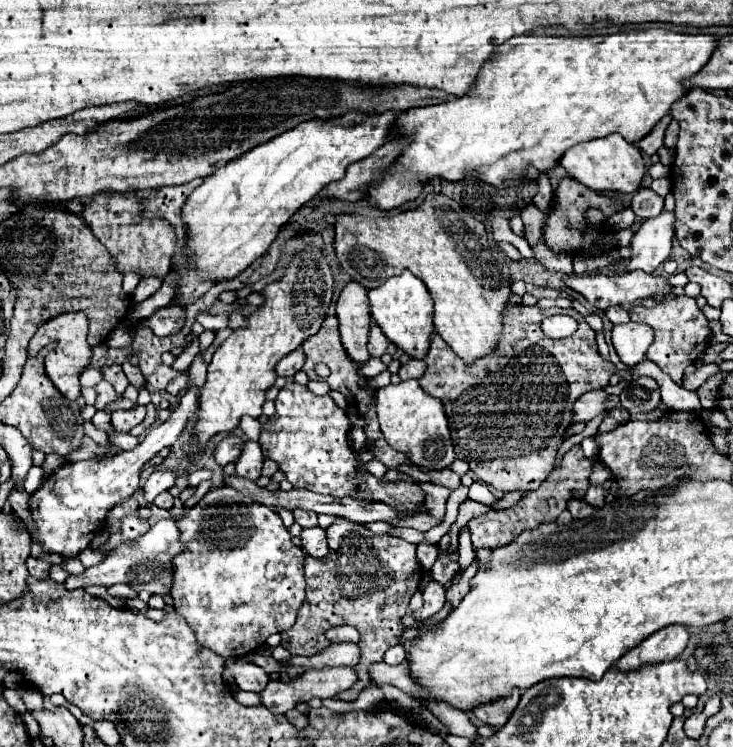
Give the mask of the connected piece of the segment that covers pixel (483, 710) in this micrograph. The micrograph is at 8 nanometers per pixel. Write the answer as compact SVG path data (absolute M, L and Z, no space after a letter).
M515 689L513 695L507 697L507 699L493 701L493 703L489 703L489 705L481 705L481 707L473 709L473 715L475 715L479 721L483 721L483 723L501 729L501 727L507 723L507 717L515 711L515 707L517 707L517 703L519 703L519 697L521 697L521 691Z

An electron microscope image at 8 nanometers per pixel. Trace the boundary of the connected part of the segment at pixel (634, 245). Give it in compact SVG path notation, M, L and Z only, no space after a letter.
M661 213L659 217L647 219L629 245L631 257L627 261L627 271L641 269L645 273L653 273L661 263L665 263L675 237L673 225L675 213Z

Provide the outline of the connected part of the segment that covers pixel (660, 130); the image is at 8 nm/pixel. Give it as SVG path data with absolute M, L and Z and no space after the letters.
M665 115L665 117L651 129L651 133L637 143L637 147L639 147L643 153L647 153L647 155L657 153L657 149L663 145L663 135L665 135L665 129L667 129L669 121L671 121L671 115Z

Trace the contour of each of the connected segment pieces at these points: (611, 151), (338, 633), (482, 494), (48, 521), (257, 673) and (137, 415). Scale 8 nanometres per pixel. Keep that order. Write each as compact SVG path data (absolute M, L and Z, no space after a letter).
M617 133L603 137L603 139L593 139L587 143L581 143L581 147L571 147L563 157L561 157L561 167L567 169L567 173L581 181L581 185L593 189L593 191L617 191L617 193L635 193L641 187L643 175L645 175L645 163L641 157L641 151L627 143L623 137Z
M331 627L325 637L331 643L357 643L359 641L359 631L355 627Z
M474 482L469 487L467 498L487 505L491 505L498 501L489 491L487 485L481 482Z
M191 387L183 395L181 405L173 411L171 419L153 425L133 451L123 451L119 455L103 457L103 459L65 463L59 471L51 473L43 481L43 485L31 495L29 501L31 519L37 529L33 541L41 543L45 553L59 553L67 559L77 557L93 541L97 529L101 531L107 519L107 511L129 499L139 489L139 475L145 463L151 457L155 457L163 447L175 443L175 439L185 429L187 419L191 419L193 413L197 411L197 397L199 397L197 387Z
M225 659L225 667L233 675L237 687L243 691L259 693L269 683L269 675L261 667L249 663L245 659Z
M135 407L129 411L113 411L111 413L111 425L119 433L129 433L135 425L139 425L145 419L145 407Z

